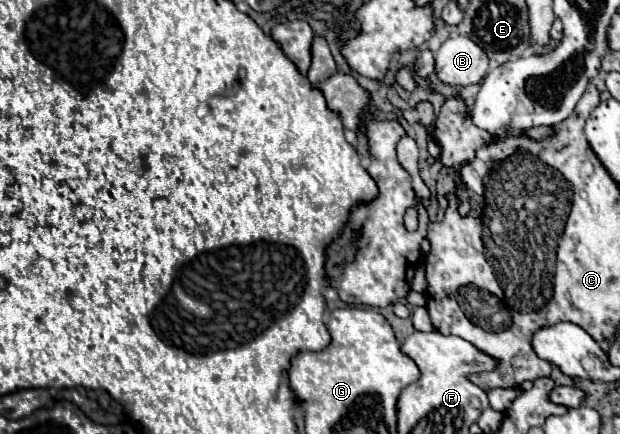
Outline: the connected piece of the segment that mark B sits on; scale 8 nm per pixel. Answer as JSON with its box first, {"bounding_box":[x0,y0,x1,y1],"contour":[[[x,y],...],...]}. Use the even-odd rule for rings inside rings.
{"bounding_box":[435,36,489,86],"contour":[[[465,36],[447,38],[435,54],[437,76],[451,86],[477,84],[489,68],[489,58],[477,42]]]}

